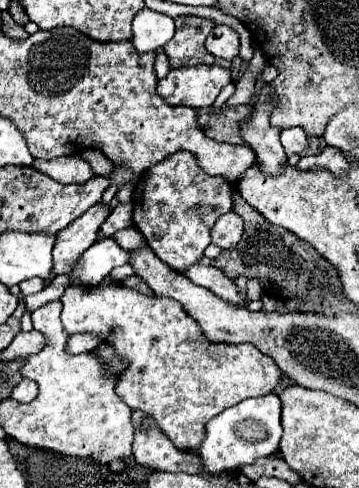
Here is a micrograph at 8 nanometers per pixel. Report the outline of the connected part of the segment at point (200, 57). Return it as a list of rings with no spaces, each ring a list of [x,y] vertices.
[[[179,16],[175,18],[175,26],[177,26],[175,36],[163,48],[173,68],[195,64],[217,64],[223,68],[231,68],[229,60],[215,58],[205,48],[205,38],[215,28],[215,22],[211,18]]]

